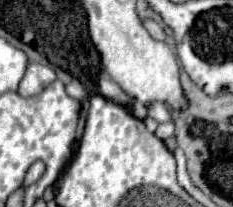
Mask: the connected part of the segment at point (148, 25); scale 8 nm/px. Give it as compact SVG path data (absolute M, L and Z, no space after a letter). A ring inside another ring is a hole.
M144 20L144 28L148 30L148 34L150 34L154 40L166 40L166 32L164 32L164 28L162 28L158 22L154 22L154 20Z

